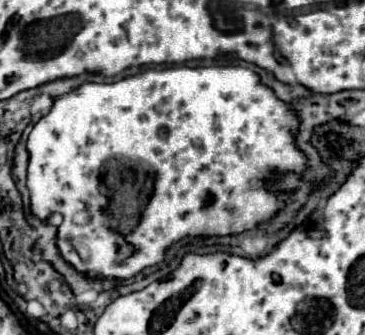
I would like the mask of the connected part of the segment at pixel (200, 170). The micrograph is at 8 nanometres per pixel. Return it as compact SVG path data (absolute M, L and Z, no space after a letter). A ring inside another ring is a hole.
M185 65L164 67L160 70L147 69L140 72L140 75L134 77L126 77L118 83L84 83L82 87L78 87L76 91L58 97L50 109L50 113L46 117L42 117L30 137L28 137L28 151L30 151L30 163L28 163L28 189L30 189L30 205L32 205L32 213L36 217L40 217L42 221L46 221L46 217L50 217L52 213L62 213L64 221L58 227L58 247L62 257L74 265L74 269L88 273L90 277L94 275L106 275L106 277L116 277L116 279L128 279L134 277L136 273L140 273L144 267L156 265L164 259L164 251L180 241L186 235L198 235L198 233L210 233L210 235L228 235L228 233L242 233L246 229L256 227L260 221L268 219L270 215L274 215L280 207L282 207L282 195L272 195L270 191L264 189L264 179L272 173L272 171L302 171L306 165L306 157L294 147L294 133L298 129L298 117L294 111L290 111L290 107L286 103L282 103L280 99L274 97L274 93L262 85L260 77L246 69L246 67L198 67L198 69L190 69ZM108 159L118 159L122 163L134 169L134 173L138 173L138 177L150 175L150 189L152 195L148 199L148 205L144 207L138 225L132 229L132 233L128 235L120 235L116 231L112 231L112 227L104 221L104 207L108 205L108 197L100 193L98 185L100 179L106 169ZM80 251L88 251L88 259L80 257Z

